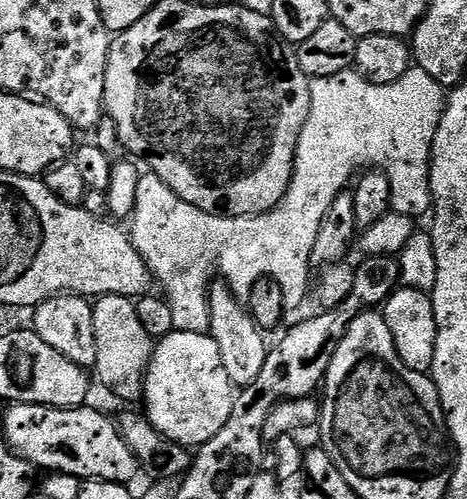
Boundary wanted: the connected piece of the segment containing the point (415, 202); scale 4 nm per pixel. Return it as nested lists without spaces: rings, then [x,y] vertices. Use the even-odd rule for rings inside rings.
[[[412,67],[409,71],[405,71],[405,75],[401,75],[401,79],[397,79],[397,83],[389,83],[388,85],[374,85],[363,78],[360,73],[348,71],[346,73],[338,73],[337,75],[329,75],[328,77],[313,77],[311,82],[311,106],[309,107],[309,119],[305,119],[305,127],[301,131],[301,139],[297,143],[297,151],[295,152],[295,170],[293,171],[293,179],[291,186],[287,192],[287,197],[273,211],[262,213],[261,215],[249,215],[248,217],[218,217],[212,213],[201,211],[197,207],[193,207],[189,203],[185,203],[185,199],[181,199],[170,189],[159,176],[150,171],[144,172],[137,183],[136,207],[133,214],[129,218],[129,236],[131,241],[137,247],[137,251],[141,255],[141,259],[145,259],[145,263],[151,271],[152,278],[161,288],[162,296],[167,298],[168,303],[173,307],[173,323],[176,330],[181,333],[207,333],[209,329],[209,286],[212,284],[211,276],[215,273],[215,265],[219,268],[222,280],[231,288],[232,293],[240,299],[250,298],[255,290],[255,285],[263,277],[272,277],[281,287],[283,292],[283,304],[288,310],[299,309],[303,305],[303,300],[307,297],[307,284],[312,284],[313,266],[311,256],[313,255],[313,243],[317,243],[317,231],[321,231],[321,223],[325,219],[325,211],[329,211],[329,207],[333,203],[333,199],[337,199],[337,195],[344,192],[352,184],[353,178],[360,171],[368,169],[380,169],[386,173],[389,179],[389,187],[391,188],[391,208],[394,212],[401,215],[409,215],[410,217],[422,218],[422,213],[430,214],[433,206],[431,203],[431,152],[433,151],[433,139],[437,135],[437,127],[443,118],[443,109],[447,105],[448,94],[445,87],[441,83],[437,83],[437,79],[433,79],[433,75],[425,75],[425,71],[418,67]]]

